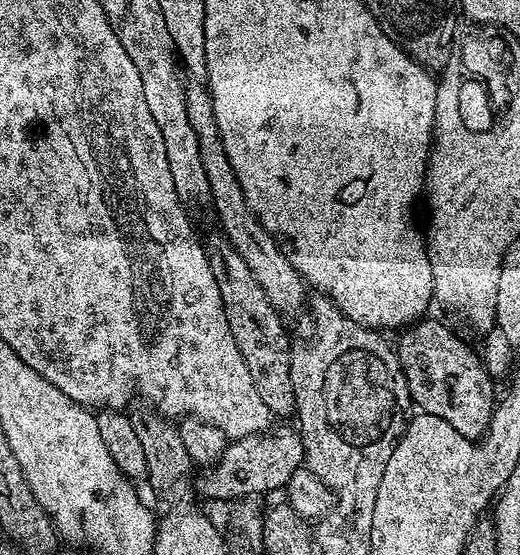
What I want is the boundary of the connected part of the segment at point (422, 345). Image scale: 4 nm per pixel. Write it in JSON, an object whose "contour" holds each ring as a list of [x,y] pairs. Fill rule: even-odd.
{"contour":[[[421,318],[405,327],[399,333],[400,344],[395,345],[396,357],[400,360],[406,374],[406,386],[412,395],[412,403],[420,412],[430,412],[435,416],[446,418],[458,434],[473,438],[483,437],[492,424],[492,413],[498,403],[498,392],[492,389],[494,377],[488,372],[481,353],[476,352],[460,336],[455,336],[440,320]]]}

